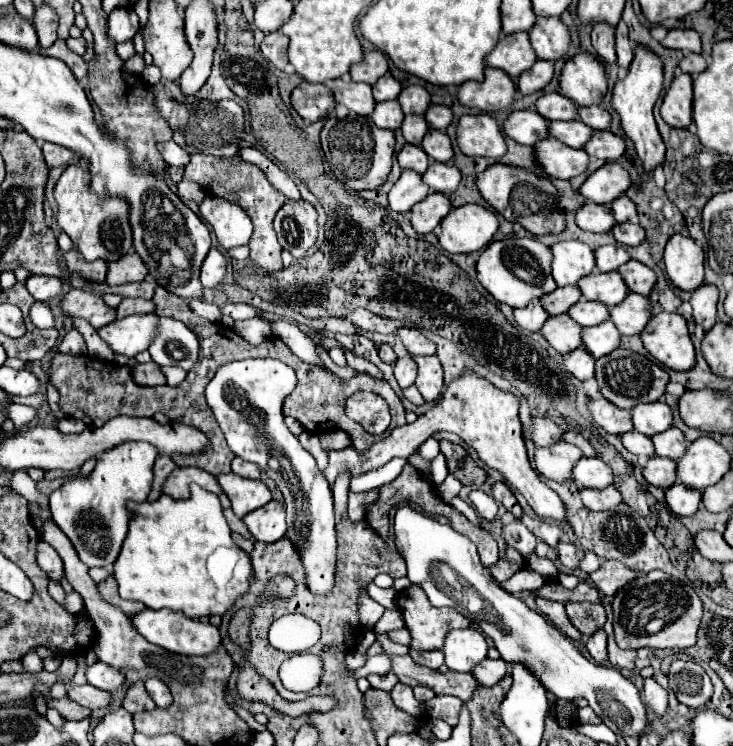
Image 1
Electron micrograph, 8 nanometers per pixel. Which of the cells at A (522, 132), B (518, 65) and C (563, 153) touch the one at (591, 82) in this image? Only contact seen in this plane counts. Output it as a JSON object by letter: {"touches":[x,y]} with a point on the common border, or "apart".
{"A":"apart","B":"apart","C":"apart"}

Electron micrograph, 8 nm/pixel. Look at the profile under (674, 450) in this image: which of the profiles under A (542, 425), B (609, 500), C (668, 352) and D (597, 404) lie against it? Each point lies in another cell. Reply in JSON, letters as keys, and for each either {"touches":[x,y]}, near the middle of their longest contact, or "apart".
{"A":"apart","B":"apart","C":"apart","D":"apart"}

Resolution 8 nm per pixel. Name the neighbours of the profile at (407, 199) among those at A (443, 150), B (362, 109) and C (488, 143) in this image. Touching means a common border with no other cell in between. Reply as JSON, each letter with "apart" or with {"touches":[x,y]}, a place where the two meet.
{"A":"apart","B":"apart","C":"apart"}

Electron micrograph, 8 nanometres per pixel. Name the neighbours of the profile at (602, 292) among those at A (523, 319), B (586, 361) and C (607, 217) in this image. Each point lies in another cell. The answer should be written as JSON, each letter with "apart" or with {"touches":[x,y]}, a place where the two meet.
{"A":"apart","B":"apart","C":"apart"}

